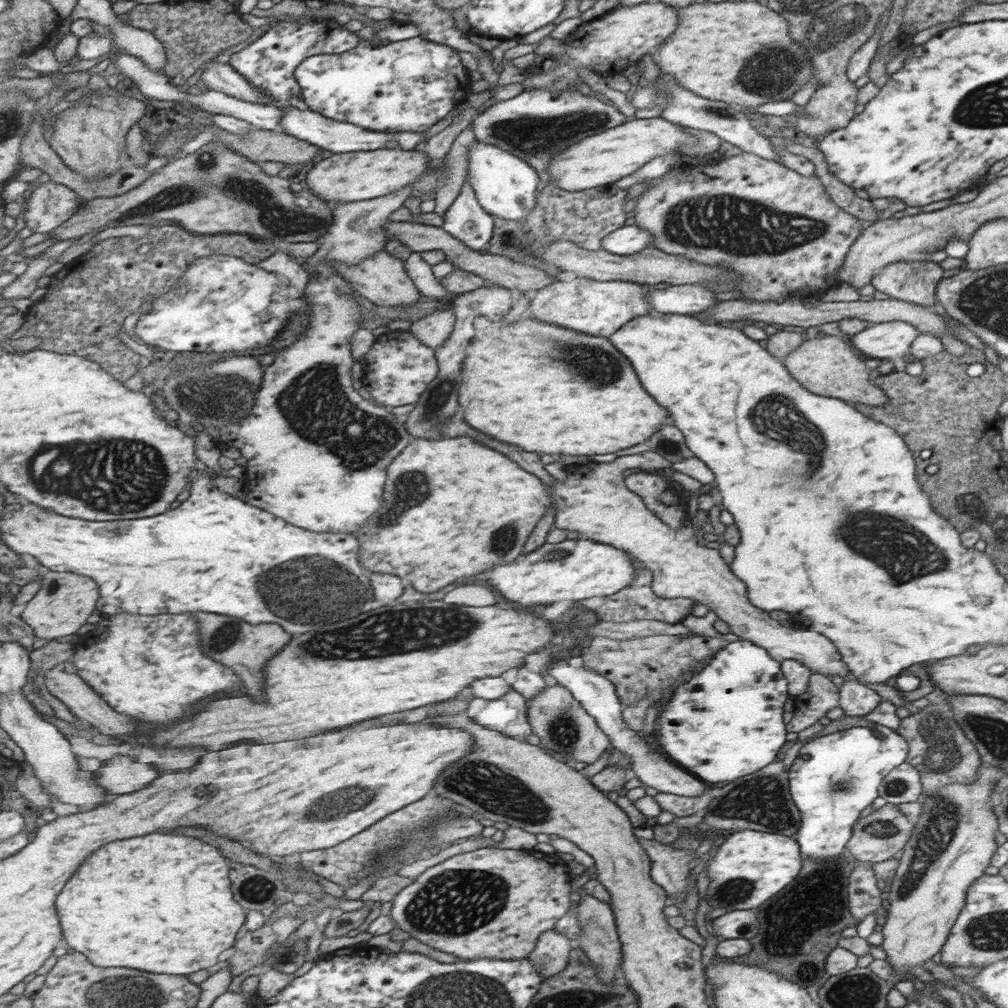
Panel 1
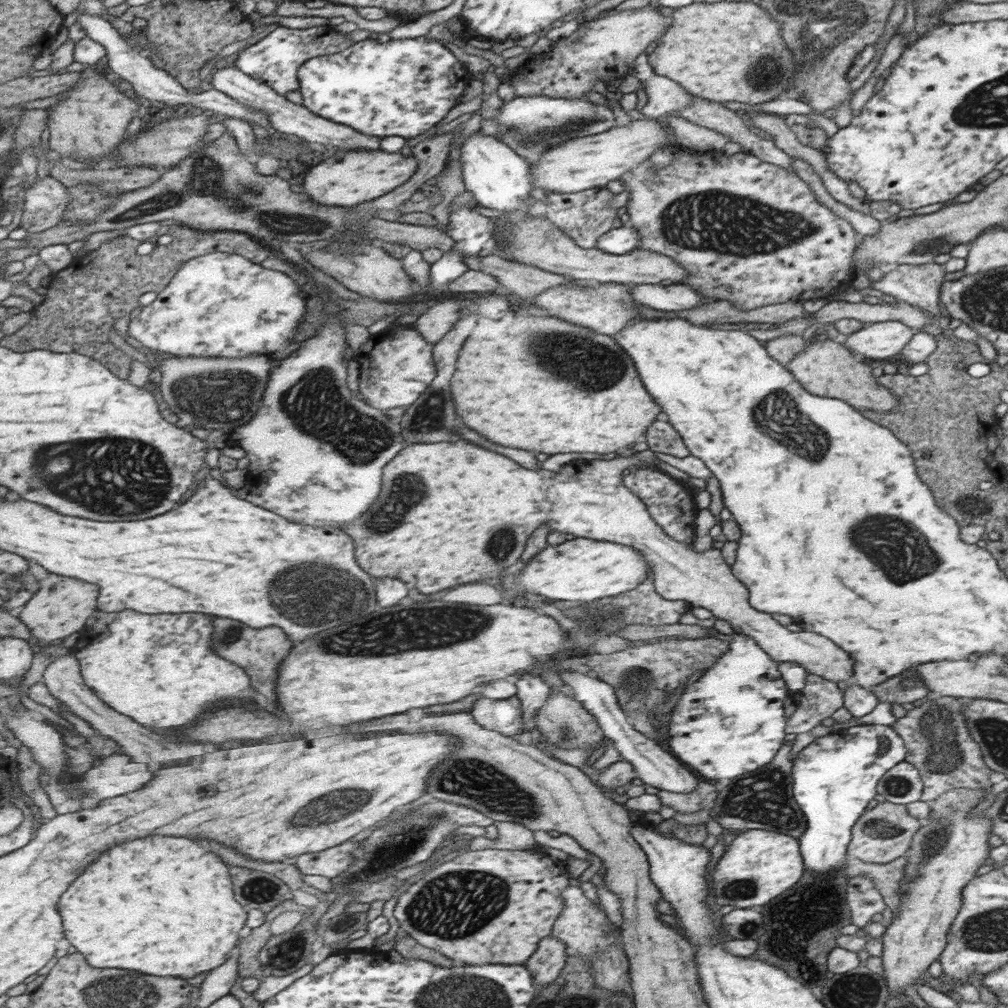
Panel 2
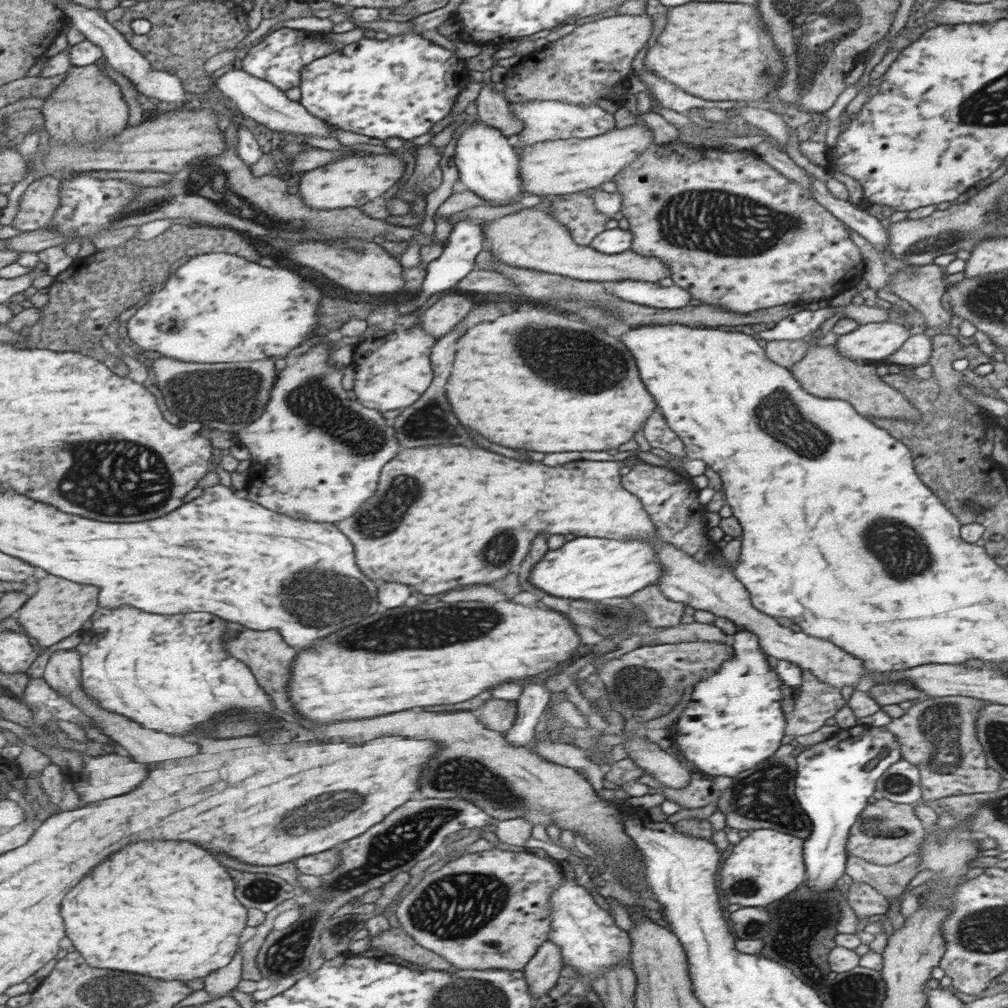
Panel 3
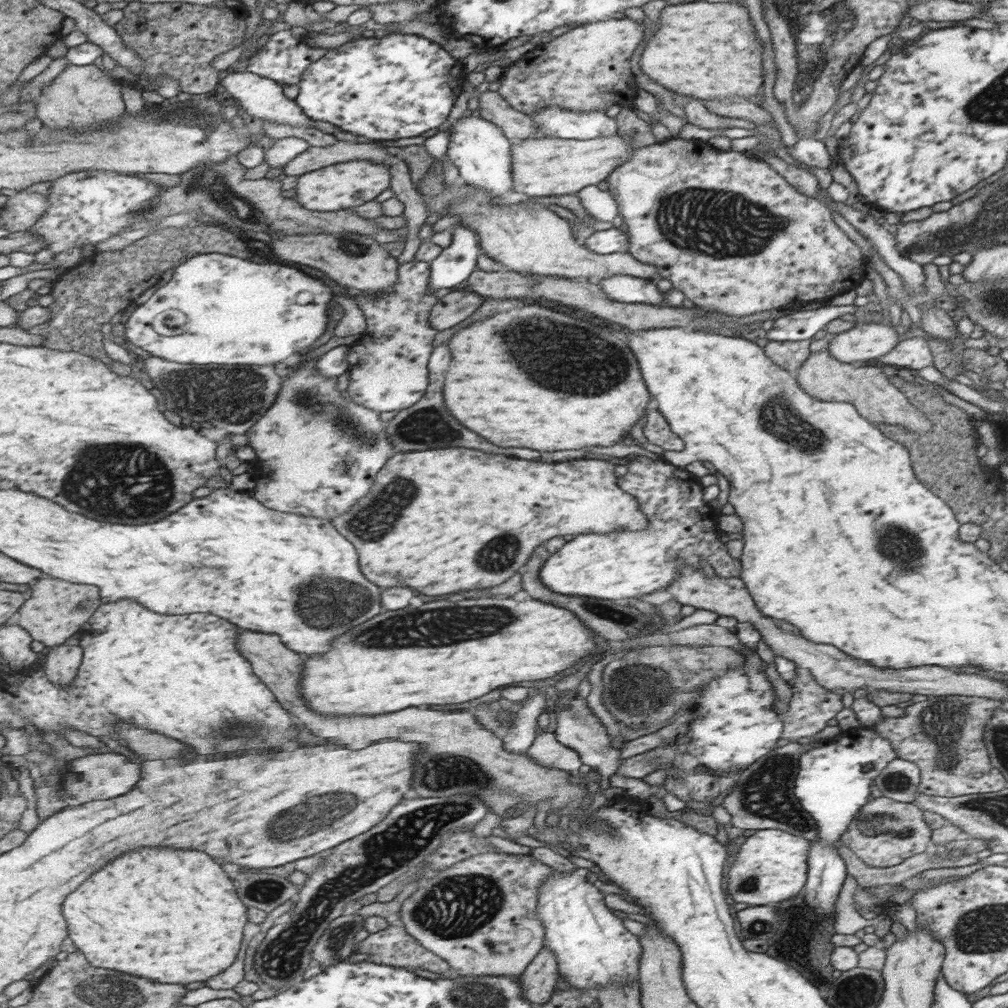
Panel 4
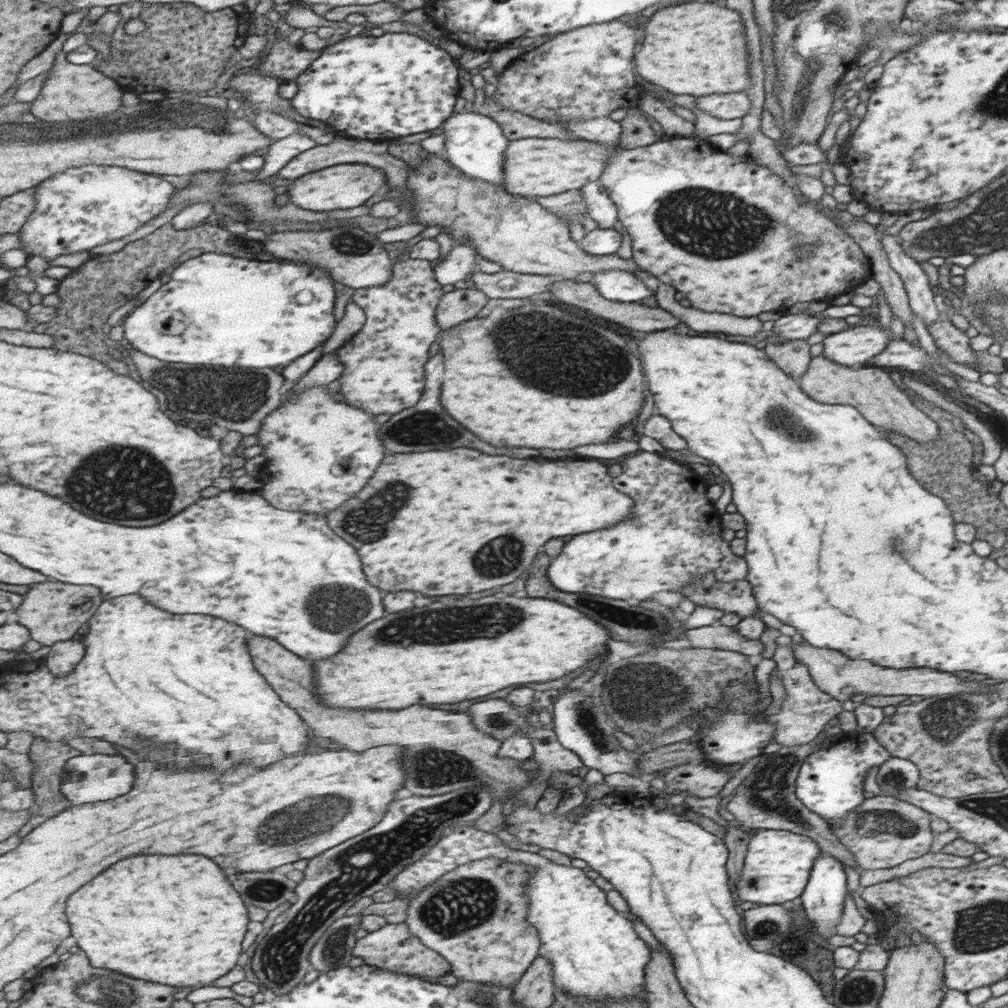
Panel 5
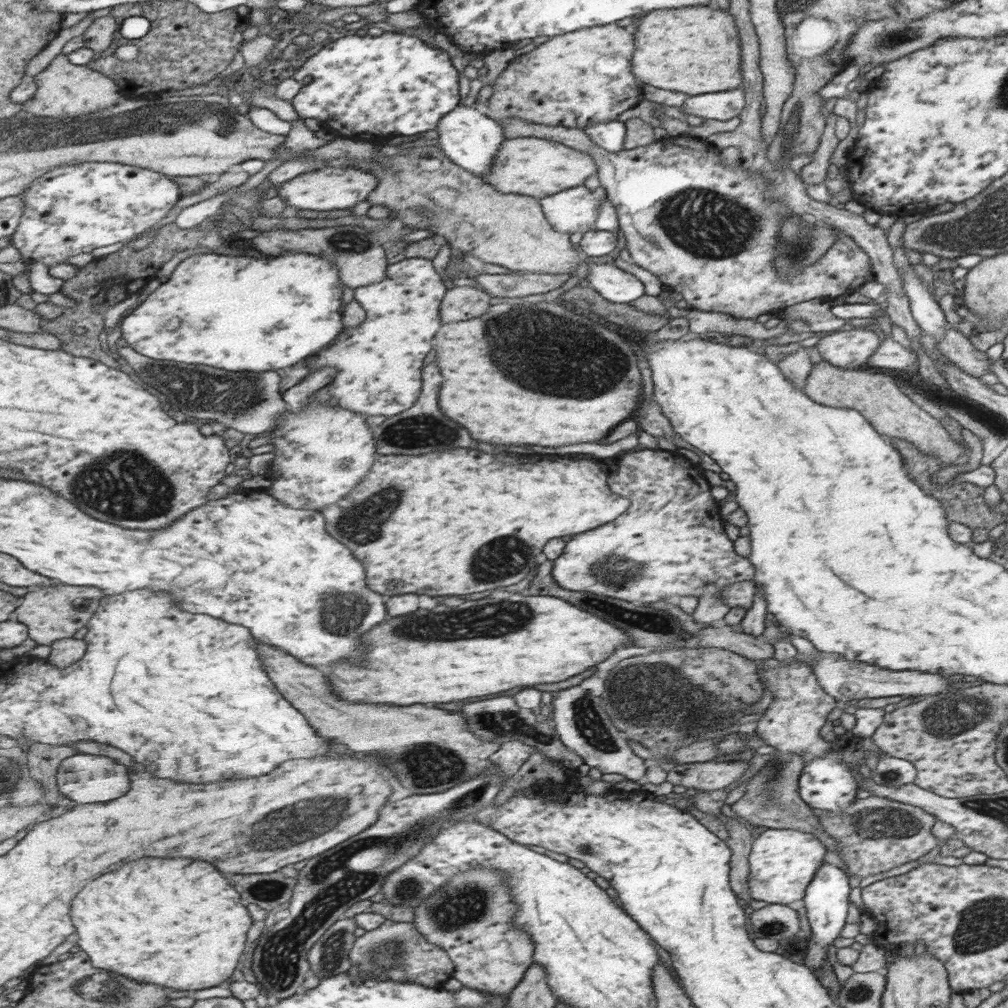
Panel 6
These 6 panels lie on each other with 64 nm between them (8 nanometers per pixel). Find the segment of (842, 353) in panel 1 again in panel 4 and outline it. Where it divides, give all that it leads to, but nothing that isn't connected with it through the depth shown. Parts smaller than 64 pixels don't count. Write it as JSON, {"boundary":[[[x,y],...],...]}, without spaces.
{"boundary":[[[826,349],[810,352],[805,362],[797,370],[797,381],[801,389],[809,397],[816,400],[841,400],[853,404],[856,412],[865,420],[883,425],[895,425],[903,427],[912,434],[913,438],[921,440],[921,437],[928,436],[931,431],[931,422],[913,408],[905,396],[887,380],[887,376],[881,371],[881,366],[869,366],[867,364],[845,364],[827,354]]]}

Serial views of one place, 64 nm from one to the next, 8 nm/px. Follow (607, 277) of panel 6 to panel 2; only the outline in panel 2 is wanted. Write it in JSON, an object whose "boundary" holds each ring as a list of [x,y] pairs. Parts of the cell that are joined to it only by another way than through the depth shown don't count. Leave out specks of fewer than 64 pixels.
{"boundary":[[[680,282],[668,286],[662,286],[659,283],[634,284],[631,285],[631,295],[636,304],[663,312],[698,307],[701,305],[699,300],[703,297],[692,290],[690,286]]]}

